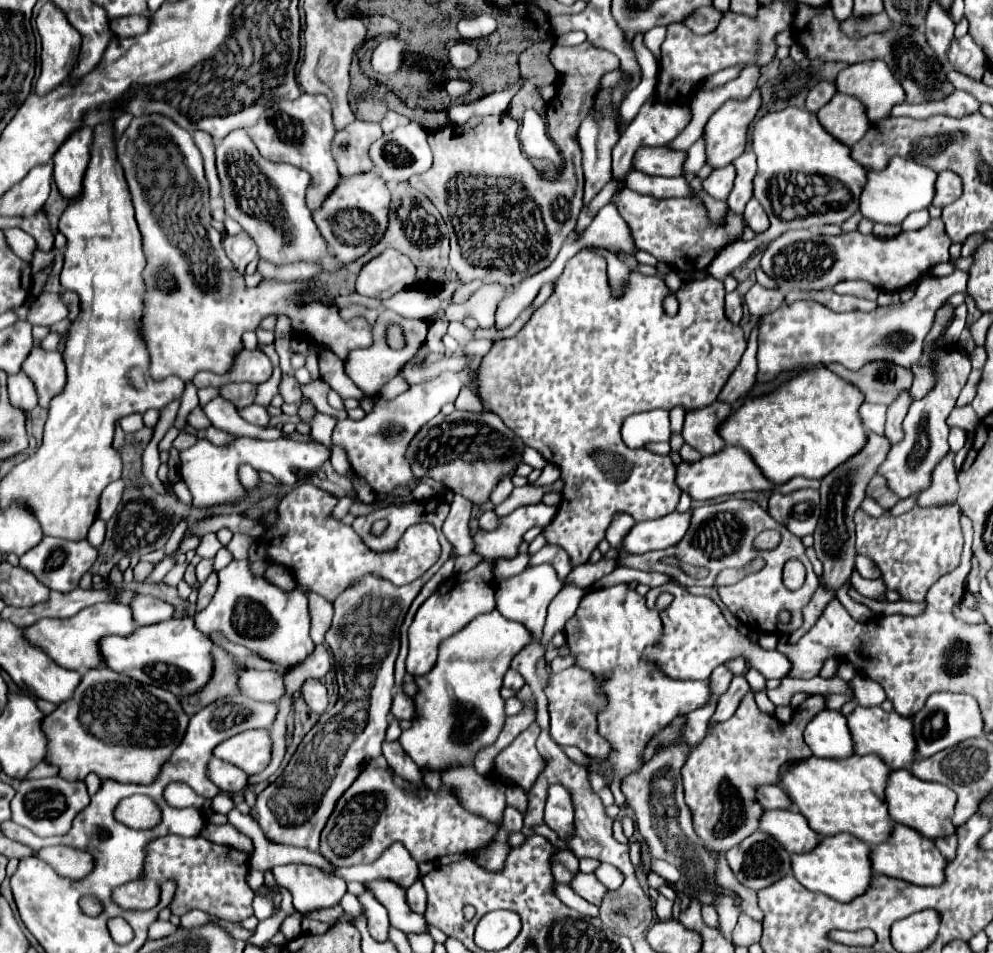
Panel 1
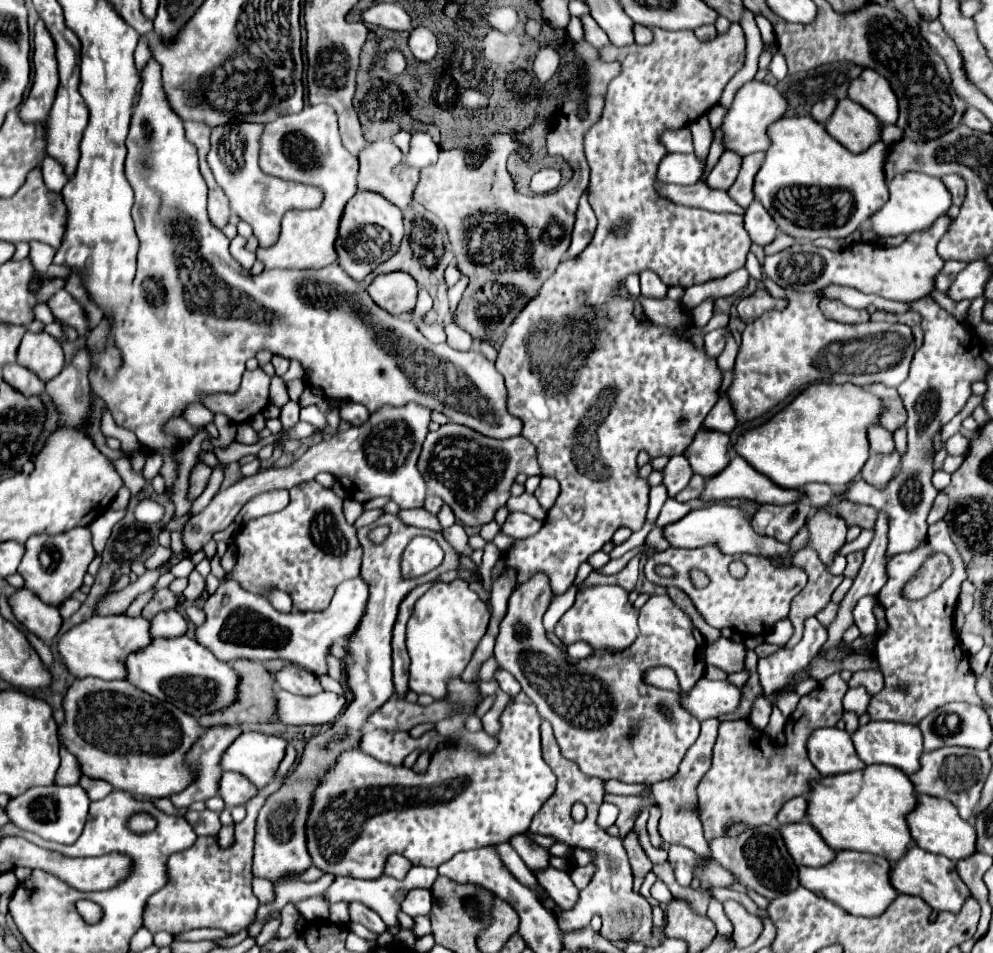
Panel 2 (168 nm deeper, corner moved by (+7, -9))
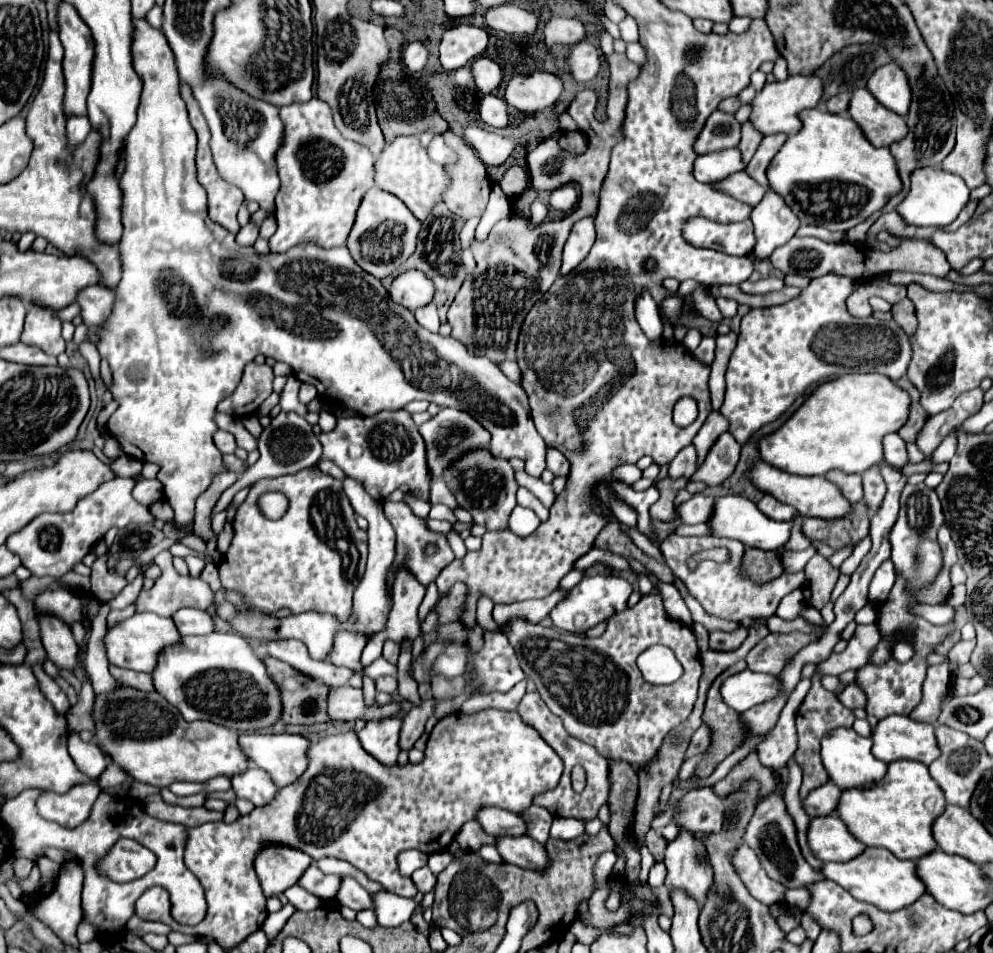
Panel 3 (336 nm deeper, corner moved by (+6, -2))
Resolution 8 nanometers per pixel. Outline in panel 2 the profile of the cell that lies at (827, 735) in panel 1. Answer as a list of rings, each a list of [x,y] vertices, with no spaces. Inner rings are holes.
[[[820,728],[808,740],[810,762],[822,776],[836,776],[866,768],[852,748],[852,736],[840,728]]]

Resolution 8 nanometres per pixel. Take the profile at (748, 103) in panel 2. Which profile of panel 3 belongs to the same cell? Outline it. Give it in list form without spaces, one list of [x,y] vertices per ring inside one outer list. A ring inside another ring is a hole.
[[[797,75],[777,83],[765,83],[763,89],[757,91],[751,103],[749,121],[761,135],[773,135],[773,133],[793,135],[797,129],[801,129],[801,121],[797,121],[797,113],[801,109],[815,107],[821,99],[821,93],[823,93],[823,85],[821,85],[821,79],[817,79],[815,75],[807,75],[807,77]]]

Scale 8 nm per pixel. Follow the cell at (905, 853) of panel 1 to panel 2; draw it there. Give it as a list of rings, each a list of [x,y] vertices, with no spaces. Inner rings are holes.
[[[912,844],[906,852],[906,856],[894,864],[892,868],[892,884],[902,892],[902,894],[912,894],[912,896],[920,896],[926,904],[930,904],[934,910],[946,910],[946,912],[960,912],[960,908],[964,906],[966,900],[966,884],[962,882],[962,878],[956,872],[956,862],[926,852],[922,848],[918,848],[916,844]]]

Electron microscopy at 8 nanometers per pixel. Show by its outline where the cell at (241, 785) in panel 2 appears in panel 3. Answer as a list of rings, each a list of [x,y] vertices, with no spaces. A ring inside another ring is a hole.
[[[249,767],[243,773],[233,775],[231,785],[237,797],[247,799],[253,805],[265,805],[277,793],[277,787],[273,785],[273,781],[269,781],[269,775],[257,767]]]

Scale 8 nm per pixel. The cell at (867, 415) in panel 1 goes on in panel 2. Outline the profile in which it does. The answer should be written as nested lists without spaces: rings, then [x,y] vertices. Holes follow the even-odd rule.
[[[882,426],[868,428],[868,440],[870,440],[872,452],[878,452],[878,454],[892,454],[894,452],[892,434]]]

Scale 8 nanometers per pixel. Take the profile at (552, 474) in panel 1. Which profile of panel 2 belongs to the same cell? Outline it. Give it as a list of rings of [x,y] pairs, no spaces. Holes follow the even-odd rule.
[[[524,492],[522,496],[518,496],[518,498],[510,498],[508,500],[508,506],[506,506],[510,512],[526,512],[526,514],[530,514],[532,518],[536,518],[536,520],[544,520],[546,518],[546,512],[544,512],[544,508],[538,504],[538,500],[536,500],[536,496],[534,494],[528,494],[528,492]]]

